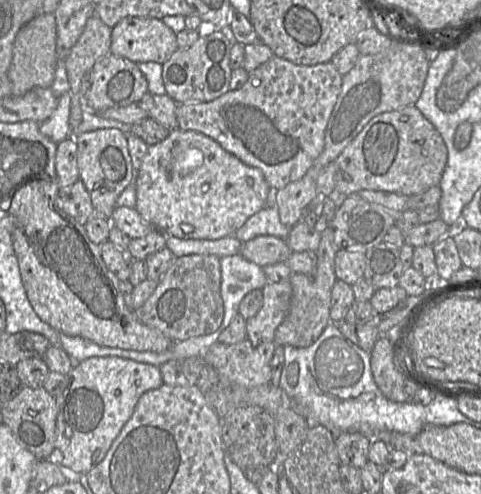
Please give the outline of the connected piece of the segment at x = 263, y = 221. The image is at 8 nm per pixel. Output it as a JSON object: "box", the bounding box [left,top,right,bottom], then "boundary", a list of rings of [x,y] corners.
{"box":[234,206,291,243],"boundary":[[[266,206],[258,213],[251,216],[245,224],[236,231],[234,236],[244,243],[257,236],[275,236],[285,240],[291,230],[280,221],[276,206]]]}

